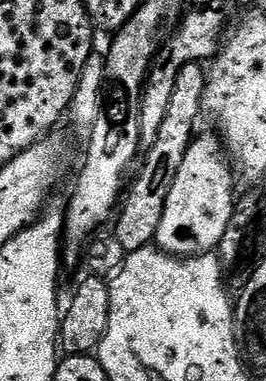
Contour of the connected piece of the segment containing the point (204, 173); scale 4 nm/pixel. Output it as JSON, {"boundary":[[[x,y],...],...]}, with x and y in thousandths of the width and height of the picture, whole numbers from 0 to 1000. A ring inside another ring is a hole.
{"boundary":[[[744,354],[722,365],[632,480],[605,577],[575,633],[586,654],[658,675],[737,675],[820,654],[891,538],[865,444],[872,438],[850,425],[812,354]]]}

